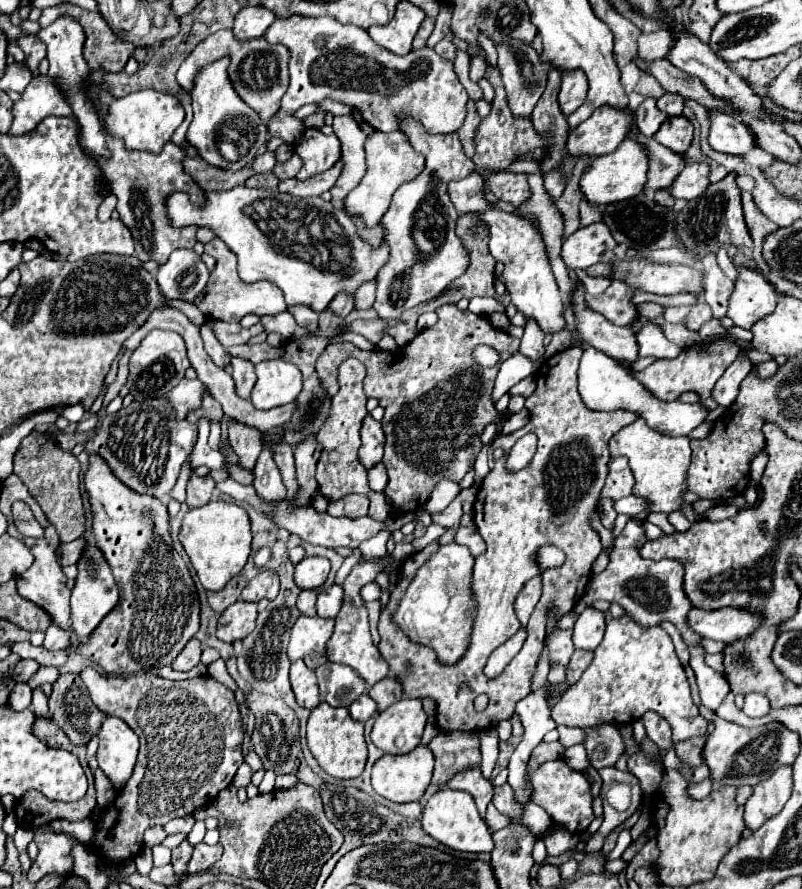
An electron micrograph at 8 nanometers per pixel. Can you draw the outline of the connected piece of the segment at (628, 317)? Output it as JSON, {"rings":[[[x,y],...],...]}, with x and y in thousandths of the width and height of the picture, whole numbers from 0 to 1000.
{"rings":[[[764,315],[749,333],[737,337],[737,346],[769,367],[784,367],[794,358],[794,344],[787,340],[792,328],[794,324],[779,315]]]}

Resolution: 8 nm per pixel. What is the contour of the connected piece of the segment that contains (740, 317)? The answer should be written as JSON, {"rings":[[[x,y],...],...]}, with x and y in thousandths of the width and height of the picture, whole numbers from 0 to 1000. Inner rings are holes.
{"rings":[[[919,299],[921,313],[909,335],[906,355],[924,369],[936,369],[939,360],[956,355],[969,344],[969,326],[946,304]]]}

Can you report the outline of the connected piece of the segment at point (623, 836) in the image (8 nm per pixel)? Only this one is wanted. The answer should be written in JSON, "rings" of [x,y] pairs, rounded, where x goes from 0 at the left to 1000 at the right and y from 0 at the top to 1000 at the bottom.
{"rings":[[[779,931],[779,934],[774,934],[774,938],[772,938],[772,943],[769,943],[769,949],[767,949],[767,954],[762,956],[762,961],[759,961],[757,970],[759,970],[759,967],[772,965],[772,963],[777,961],[777,956],[784,952],[784,947],[787,947],[787,934],[784,934],[784,931]]]}

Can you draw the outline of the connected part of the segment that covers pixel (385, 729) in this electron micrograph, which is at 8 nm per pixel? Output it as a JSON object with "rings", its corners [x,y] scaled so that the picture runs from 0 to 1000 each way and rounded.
{"rings":[[[500,785],[468,805],[463,832],[483,848],[507,848],[525,837],[530,814],[525,787]]]}

